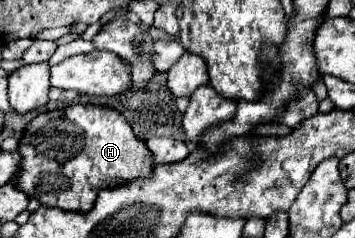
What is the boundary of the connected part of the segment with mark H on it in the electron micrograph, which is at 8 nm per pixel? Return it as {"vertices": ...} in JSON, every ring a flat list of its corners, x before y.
{"vertices":[[72,104,68,108,36,116,26,126,18,152,22,154,22,168,16,178,16,186,28,196,40,200,42,206,54,206,70,212,90,212,100,190,114,188,118,184,122,186,136,178,146,178,154,168,150,150,134,136,126,118,114,108,94,104]]}

